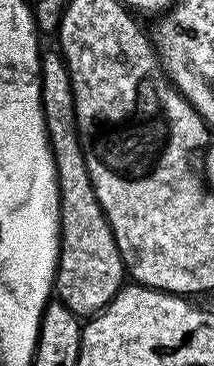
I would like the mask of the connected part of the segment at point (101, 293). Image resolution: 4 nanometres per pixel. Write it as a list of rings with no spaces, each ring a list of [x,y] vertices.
[[[57,50],[50,51],[41,56],[42,61],[42,112],[46,118],[46,136],[50,138],[50,148],[54,154],[54,164],[56,165],[56,173],[58,174],[58,192],[60,193],[60,201],[62,202],[62,237],[58,249],[58,272],[54,274],[54,291],[57,298],[64,305],[68,305],[68,309],[72,309],[75,315],[79,317],[93,317],[103,311],[111,301],[116,297],[116,293],[121,291],[124,286],[124,280],[127,278],[126,266],[122,264],[120,257],[120,249],[116,245],[116,237],[112,233],[112,229],[108,225],[106,215],[102,212],[100,201],[96,197],[96,189],[92,189],[92,181],[88,177],[88,165],[84,161],[84,153],[80,145],[80,137],[78,136],[78,126],[74,120],[74,94],[72,93],[72,85],[70,84],[70,74],[66,68],[66,61],[62,58]]]

